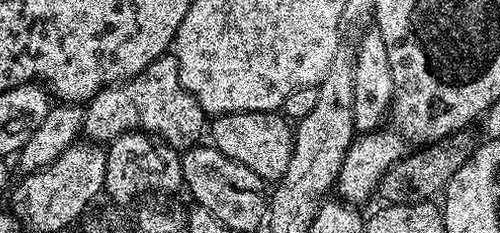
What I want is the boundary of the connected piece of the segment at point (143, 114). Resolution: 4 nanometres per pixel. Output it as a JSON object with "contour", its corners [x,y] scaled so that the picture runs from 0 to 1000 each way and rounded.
{"contour":[[[350,232],[316,245],[316,262],[292,279],[268,335],[204,382],[168,459],[166,575],[182,609],[214,622],[238,579],[276,558],[310,579],[354,639],[394,627],[402,609],[400,575],[406,562],[410,575],[412,498],[396,433],[364,365]]]}

